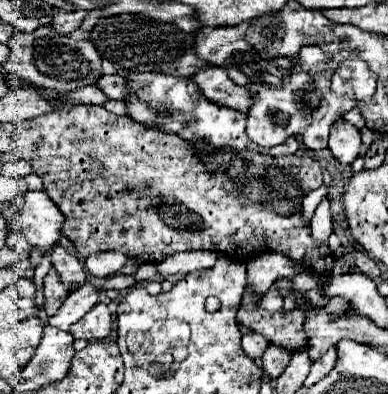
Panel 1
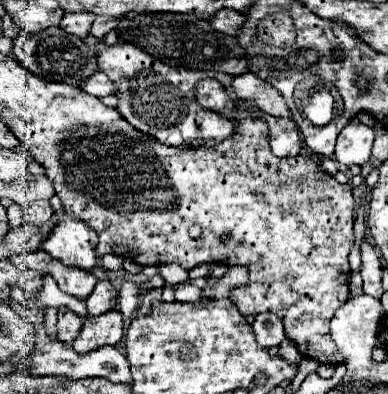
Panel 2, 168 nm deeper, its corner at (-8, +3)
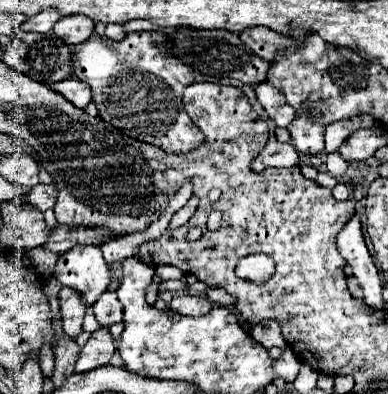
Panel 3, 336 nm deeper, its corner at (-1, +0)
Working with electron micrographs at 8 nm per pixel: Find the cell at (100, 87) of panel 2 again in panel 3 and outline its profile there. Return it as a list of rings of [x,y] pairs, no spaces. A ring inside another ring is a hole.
[[[71,77],[67,81],[59,81],[51,89],[61,93],[69,103],[73,103],[79,109],[85,109],[89,105],[89,101],[91,101],[91,89],[83,81],[77,81],[75,77]]]

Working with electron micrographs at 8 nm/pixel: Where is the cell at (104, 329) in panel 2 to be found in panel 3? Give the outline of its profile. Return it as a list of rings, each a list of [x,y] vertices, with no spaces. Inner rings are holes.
[[[107,327],[97,329],[95,333],[91,333],[87,345],[81,349],[75,371],[85,373],[85,371],[107,365],[113,357],[113,351],[115,351],[115,343],[113,343],[113,337],[111,337],[109,329]]]

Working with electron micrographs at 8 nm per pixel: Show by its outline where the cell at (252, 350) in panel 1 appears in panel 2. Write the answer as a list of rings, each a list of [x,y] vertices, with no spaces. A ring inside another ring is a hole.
[[[258,314],[254,320],[252,320],[252,328],[254,328],[254,336],[256,336],[256,342],[262,346],[262,348],[270,348],[270,346],[278,346],[286,334],[284,334],[284,328],[282,328],[282,322],[276,314]]]

